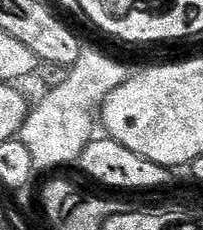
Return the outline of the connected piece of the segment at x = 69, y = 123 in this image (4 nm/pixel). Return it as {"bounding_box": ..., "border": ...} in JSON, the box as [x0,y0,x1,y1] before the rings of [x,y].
{"bounding_box":[19,47,131,170],"border":[[[84,47],[76,58],[76,62],[70,65],[70,71],[67,80],[59,86],[48,89],[44,94],[45,96],[35,104],[28,115],[25,117],[24,126],[21,127],[19,139],[27,146],[27,150],[31,153],[34,167],[38,170],[45,170],[55,166],[63,166],[65,164],[73,165],[80,161],[83,150],[93,139],[95,132],[93,132],[93,120],[95,124],[94,112],[100,107],[105,96],[121,86],[123,82],[131,77],[131,68],[127,65],[117,62],[91,48]]]}

